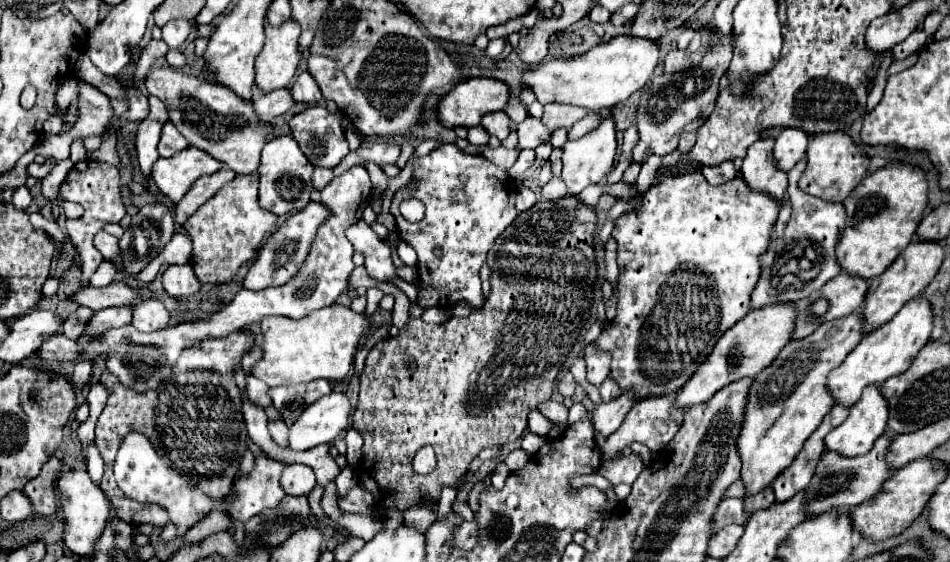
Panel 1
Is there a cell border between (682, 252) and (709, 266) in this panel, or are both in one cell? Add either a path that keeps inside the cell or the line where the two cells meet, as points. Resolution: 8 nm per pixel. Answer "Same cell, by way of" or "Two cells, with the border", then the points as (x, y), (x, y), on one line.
Same cell, by way of (697, 259)

